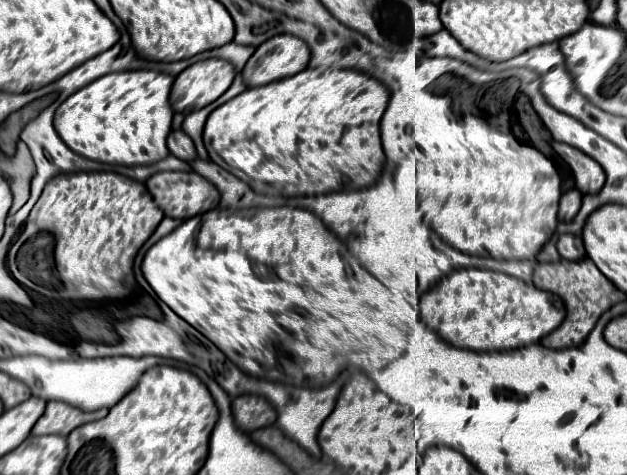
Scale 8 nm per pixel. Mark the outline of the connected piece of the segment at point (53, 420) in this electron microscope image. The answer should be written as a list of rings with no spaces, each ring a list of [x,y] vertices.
[[[49,401],[45,407],[45,413],[33,425],[31,435],[47,435],[47,433],[69,435],[75,427],[89,423],[89,421],[97,421],[105,415],[107,415],[107,409],[97,409],[97,411],[87,413],[61,401]]]

